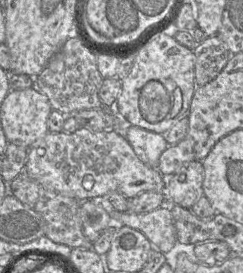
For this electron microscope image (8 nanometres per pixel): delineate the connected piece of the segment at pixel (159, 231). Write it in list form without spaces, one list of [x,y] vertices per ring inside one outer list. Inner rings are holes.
[[[96,197],[90,200],[102,206],[115,222],[141,231],[153,247],[164,254],[169,253],[178,243],[168,204],[148,213],[133,214],[115,210],[106,198]]]

